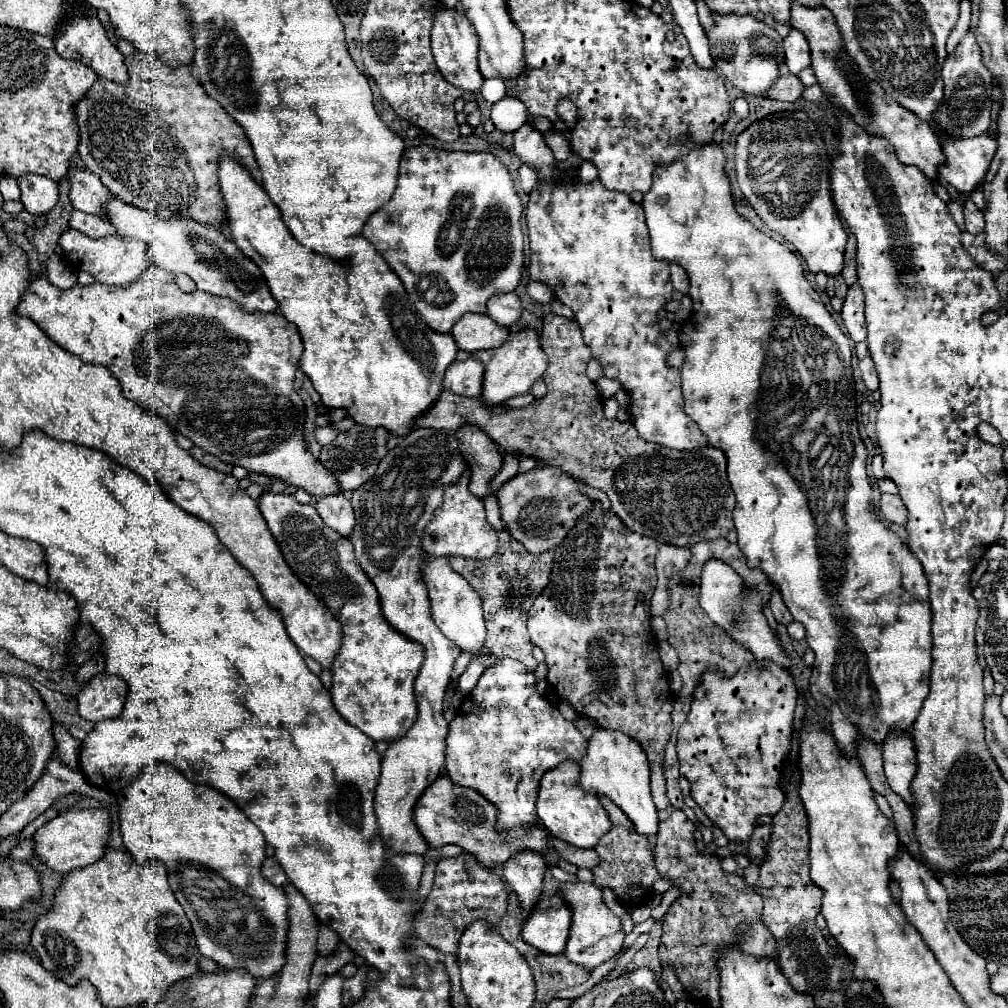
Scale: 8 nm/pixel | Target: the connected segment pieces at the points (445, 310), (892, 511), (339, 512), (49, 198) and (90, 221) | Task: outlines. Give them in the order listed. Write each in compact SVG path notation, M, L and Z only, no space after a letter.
M416 146L416 148L408 148L402 154L400 160L400 172L398 172L398 186L394 196L390 198L388 204L384 204L380 210L376 210L368 222L362 228L362 236L366 240L370 240L374 244L374 248L384 256L384 260L388 262L388 266L398 274L398 278L402 280L410 300L414 302L416 310L424 316L426 326L440 332L440 334L450 334L452 326L462 318L462 314L466 312L486 312L486 300L494 294L504 294L504 292L514 292L520 276L522 276L522 268L524 268L524 236L522 236L522 226L520 226L520 216L522 216L522 202L514 190L514 180L508 174L506 166L492 156L490 152L448 152L448 150L438 150L432 146Z
M882 494L880 496L880 512L888 522L904 526L906 508L904 508L904 504L902 504L898 494Z
M328 494L324 498L318 498L316 510L324 520L324 524L334 528L342 536L348 536L356 524L356 518L346 494Z
M22 174L16 178L20 186L20 200L24 202L24 208L30 214L46 214L58 200L58 184L52 182L50 178L36 176L36 174Z
M74 210L72 218L70 218L70 228L90 236L90 238L104 238L114 234L114 228L110 226L110 222L106 222L104 218L96 216L96 214L84 214Z

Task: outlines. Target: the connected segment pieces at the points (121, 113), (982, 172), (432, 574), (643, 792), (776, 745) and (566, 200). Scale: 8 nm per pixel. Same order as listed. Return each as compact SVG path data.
M138 50L126 56L124 64L128 68L126 84L116 84L98 76L88 94L84 94L84 98L74 106L80 130L78 154L84 166L90 172L98 174L104 186L108 186L108 190L124 202L146 208L160 218L184 212L184 216L188 214L198 222L222 228L224 200L216 180L216 158L220 156L220 150L226 150L226 154L236 158L252 172L252 176L256 176L258 168L248 136L244 134L240 124L204 92L200 82L192 76L190 66L170 68L156 56Z
M936 132L946 162L940 164L940 176L958 192L970 194L986 176L990 160L996 152L996 140L988 134L976 138L948 138Z
M424 556L426 564L422 568L424 580L430 592L430 602L432 602L432 618L436 626L454 642L460 646L462 652L470 652L476 658L482 658L480 650L484 648L486 640L486 626L482 618L482 602L474 588L460 576L456 574L446 558L434 558L434 556Z
M596 728L592 738L588 740L588 752L580 760L580 768L580 786L586 792L602 794L614 800L626 812L626 816L630 816L640 834L650 836L658 832L658 814L650 794L650 764L636 740L628 738L622 732Z
M752 662L750 666L740 668L732 678L724 678L718 670L706 670L702 674L702 678L700 678L698 688L692 694L692 710L690 710L686 722L680 726L680 730L678 730L678 742L676 742L678 760L680 760L680 774L690 782L690 790L692 790L694 802L734 842L748 842L748 838L750 838L750 834L752 834L752 830L756 826L756 818L760 814L776 814L782 808L782 804L784 804L784 794L780 792L780 768L782 768L782 762L784 762L784 758L786 758L786 754L790 750L790 734L792 734L792 720L794 720L796 700L798 700L798 690L794 686L792 676L788 674L788 670L784 670L782 666L772 664L772 662L766 662L762 666L758 662Z
M530 118L512 134L512 138L514 138L514 154L520 158L520 162L534 166L534 170L538 174L538 186L528 194L528 206L526 206L526 224L528 224L528 238L530 238L530 266L528 266L530 280L546 284L562 304L570 306L570 310L574 312L574 320L582 328L584 342L586 342L586 346L590 346L592 358L600 362L600 366L604 370L604 376L612 378L612 380L618 380L622 384L622 388L628 392L628 396L630 396L630 416L632 416L632 422L634 422L640 438L644 438L646 442L654 442L654 444L660 444L660 446L674 448L674 450L698 450L698 448L708 446L708 440L704 438L704 432L696 426L696 422L692 422L692 418L688 418L688 414L684 414L684 402L682 402L682 390L680 390L680 370L672 368L666 362L668 352L674 350L674 348L680 348L680 332L678 332L676 326L672 326L668 332L664 332L660 328L660 322L658 322L658 312L672 300L674 286L670 282L670 266L668 266L668 262L662 262L662 260L658 260L658 258L654 258L650 254L650 238L648 238L648 232L646 232L642 206L638 202L634 202L624 192L604 188L604 184L598 178L592 180L592 182L584 182L582 178L576 178L576 180L574 178L566 178L566 180L560 178L562 170L556 166L558 162L556 162L554 154L548 148L548 144L544 142L544 134L534 128Z

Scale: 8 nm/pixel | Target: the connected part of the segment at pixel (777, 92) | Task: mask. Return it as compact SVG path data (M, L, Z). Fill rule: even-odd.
M786 66L780 70L780 76L776 80L776 84L772 84L772 88L764 94L766 98L772 100L786 100L786 102L796 102L802 98L804 92L804 84L800 82L798 76L794 76L792 72L786 70Z

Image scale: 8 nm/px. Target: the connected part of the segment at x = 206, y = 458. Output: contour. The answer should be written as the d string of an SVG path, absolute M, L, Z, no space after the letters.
M206 452L202 454L200 462L202 462L204 466L214 468L214 470L220 470L220 472L230 472L230 470L232 470L232 466L230 466L230 464L226 464L226 462L222 462L220 458L216 458L216 456L212 456L212 454L206 454Z

